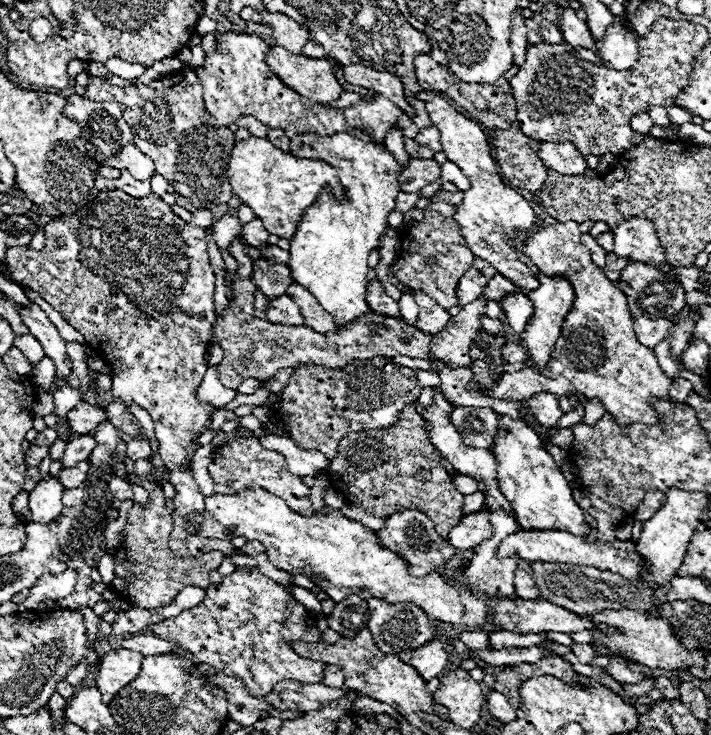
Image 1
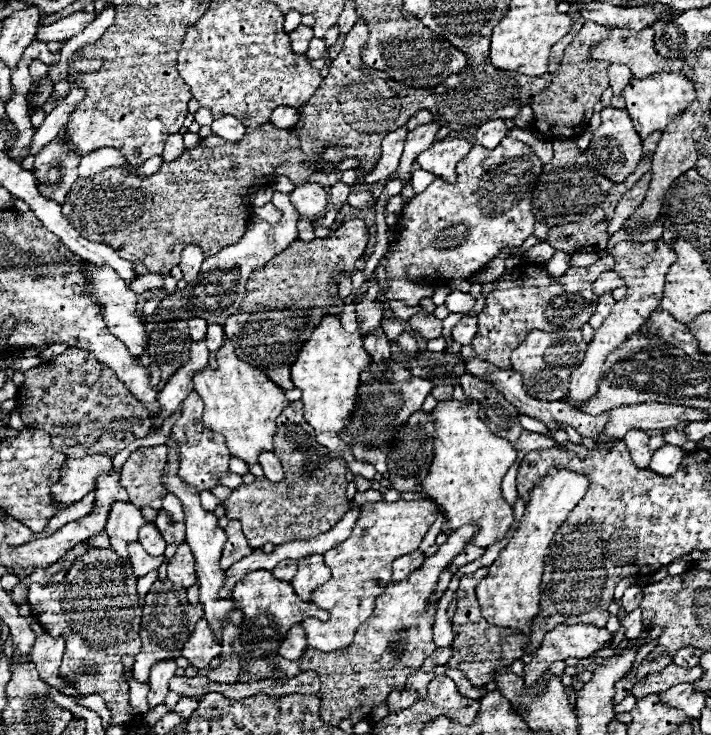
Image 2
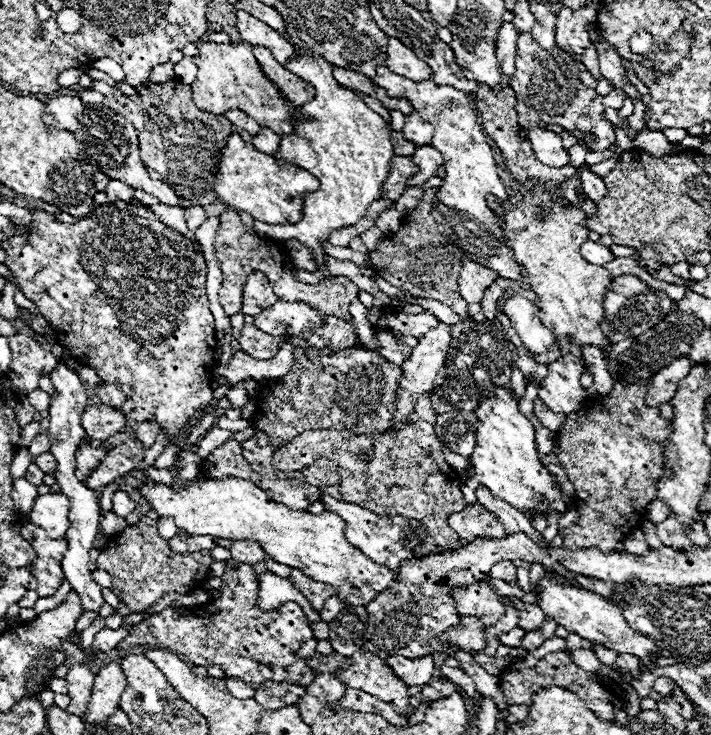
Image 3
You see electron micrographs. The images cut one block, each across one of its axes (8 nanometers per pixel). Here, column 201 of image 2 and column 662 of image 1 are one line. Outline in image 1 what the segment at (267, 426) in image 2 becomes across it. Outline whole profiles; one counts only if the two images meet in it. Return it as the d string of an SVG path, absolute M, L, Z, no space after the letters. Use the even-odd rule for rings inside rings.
M558 222L554 226L544 226L544 228L536 230L536 232L524 234L524 238L518 242L518 246L522 246L518 250L542 274L546 274L550 278L554 278L554 276L568 278L568 282L574 288L574 304L572 304L572 310L568 312L568 316L564 320L560 338L556 340L556 346L552 350L552 358L550 360L556 364L552 368L552 377L544 377L544 372L540 372L536 368L524 368L522 372L514 372L514 374L506 372L506 374L500 376L496 386L492 390L488 390L488 396L500 398L500 400L518 402L518 400L528 400L528 398L532 398L536 394L542 394L542 391L558 396L566 396L568 390L574 390L574 392L584 394L588 400L590 398L598 398L604 404L606 412L610 412L620 426L634 424L634 422L656 424L658 418L656 418L656 412L650 408L648 400L652 396L668 398L668 390L672 386L672 380L660 370L660 366L656 362L656 356L654 356L654 350L646 348L644 344L640 344L636 340L636 334L632 330L632 318L630 318L630 312L628 312L628 306L626 306L626 296L624 296L622 290L618 290L614 286L612 280L608 280L604 276L602 268L592 264L588 248L582 246L582 242L580 242L578 224L576 222Z

